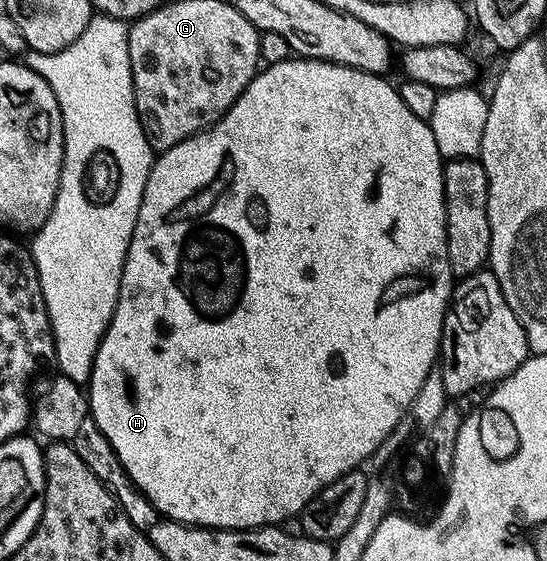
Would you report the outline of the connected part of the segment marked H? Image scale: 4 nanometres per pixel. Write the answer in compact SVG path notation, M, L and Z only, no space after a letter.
M291 58L284 62L267 64L251 78L246 89L240 94L240 98L236 98L236 102L215 124L205 128L203 132L184 138L184 142L172 146L155 159L152 170L148 174L148 182L144 186L140 214L136 218L136 230L132 234L126 251L116 310L100 342L92 366L88 395L90 415L97 422L98 429L106 435L108 442L114 448L114 453L120 458L124 470L148 501L149 507L152 506L159 512L157 514L159 517L178 520L180 523L192 524L200 528L253 529L263 528L266 525L278 526L290 516L298 516L304 505L320 489L328 486L328 482L355 471L369 461L371 454L384 442L384 438L388 438L388 434L394 432L396 422L400 422L400 418L410 409L410 404L416 398L420 386L424 386L424 378L428 378L428 374L436 367L442 342L442 323L446 317L446 309L450 306L450 298L456 283L456 277L450 270L446 245L446 195L442 177L444 157L437 148L437 140L429 123L416 118L416 114L412 114L412 110L404 106L404 98L400 98L397 87L393 83L390 85L386 79L385 75L377 76L343 64L333 64L327 60Z

